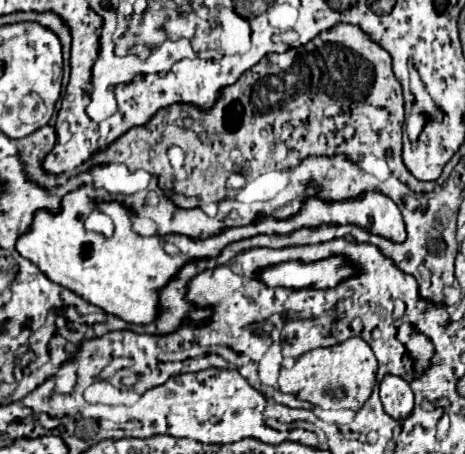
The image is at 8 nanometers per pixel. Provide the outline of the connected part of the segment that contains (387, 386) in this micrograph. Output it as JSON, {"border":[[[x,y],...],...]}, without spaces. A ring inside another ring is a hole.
{"border":[[[384,377],[380,383],[380,399],[384,403],[384,411],[394,419],[406,419],[414,409],[414,393],[402,377]]]}

